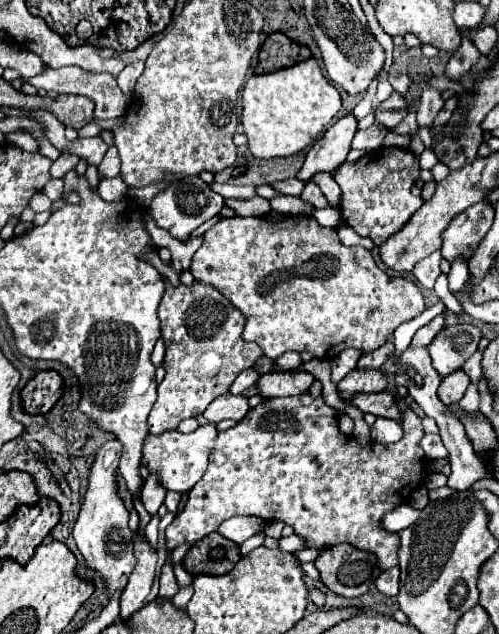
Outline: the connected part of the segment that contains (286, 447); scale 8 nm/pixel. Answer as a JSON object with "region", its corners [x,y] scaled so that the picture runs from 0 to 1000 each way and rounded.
{"region":[[[611,617],[583,626],[523,632],[515,642],[499,645],[491,661],[483,661],[471,674],[435,686],[411,749],[379,774],[367,806],[351,812],[347,825],[331,834],[335,866],[347,869],[367,856],[395,856],[411,844],[435,838],[451,819],[471,812],[507,812],[523,815],[527,822],[567,822],[571,828],[587,831],[591,844],[611,853],[611,863],[651,866],[679,856],[699,856],[723,869],[747,872],[764,901],[796,894],[800,844],[772,838],[764,831],[764,819],[772,809],[816,793],[824,778],[852,762],[856,733],[856,724],[848,730],[848,711],[836,705],[848,686],[844,661],[808,632],[796,632],[796,639],[804,648],[812,648],[812,689],[780,702],[743,696],[727,705],[703,686],[683,683],[679,655],[651,636],[647,626],[623,626],[619,617]]]}

